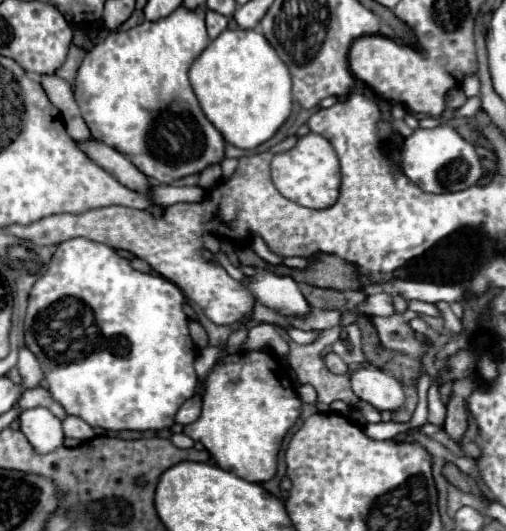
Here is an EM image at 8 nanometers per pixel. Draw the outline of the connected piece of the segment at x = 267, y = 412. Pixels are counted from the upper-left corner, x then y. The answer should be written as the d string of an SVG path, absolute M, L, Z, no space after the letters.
M240 351L224 359L232 361L218 361L206 377L202 419L198 417L186 425L184 433L200 441L220 469L232 471L252 483L264 483L276 473L280 443L300 417L302 401L294 395L294 389L288 387L288 377L270 351Z

